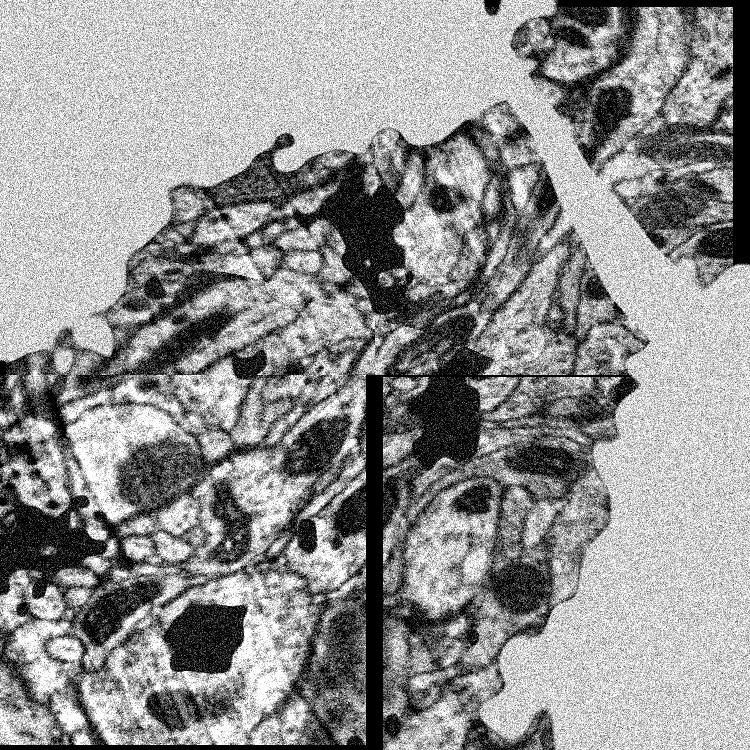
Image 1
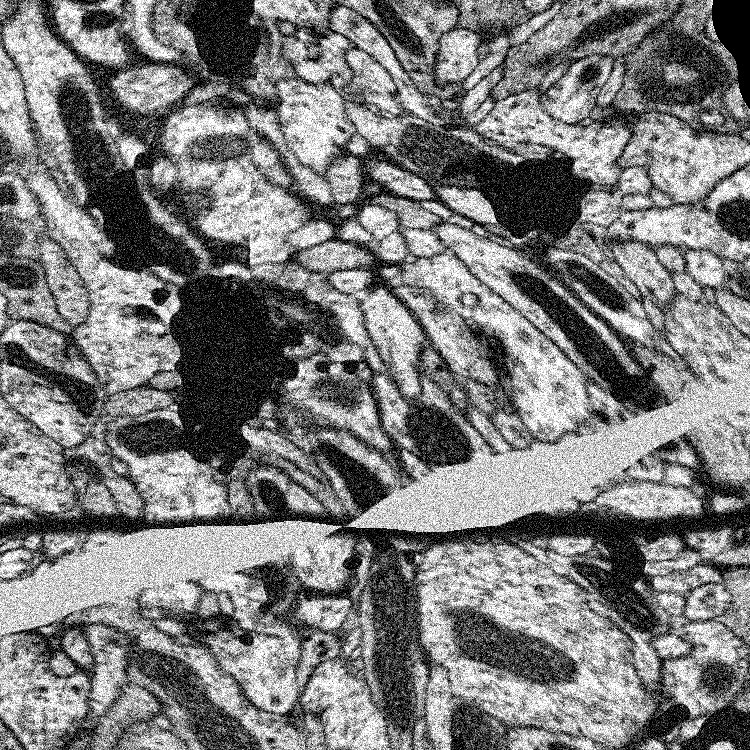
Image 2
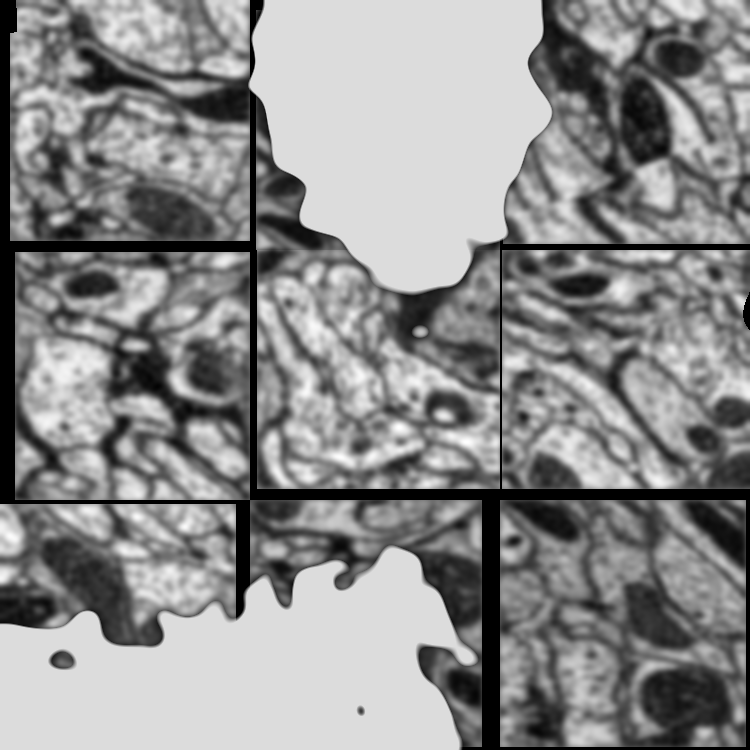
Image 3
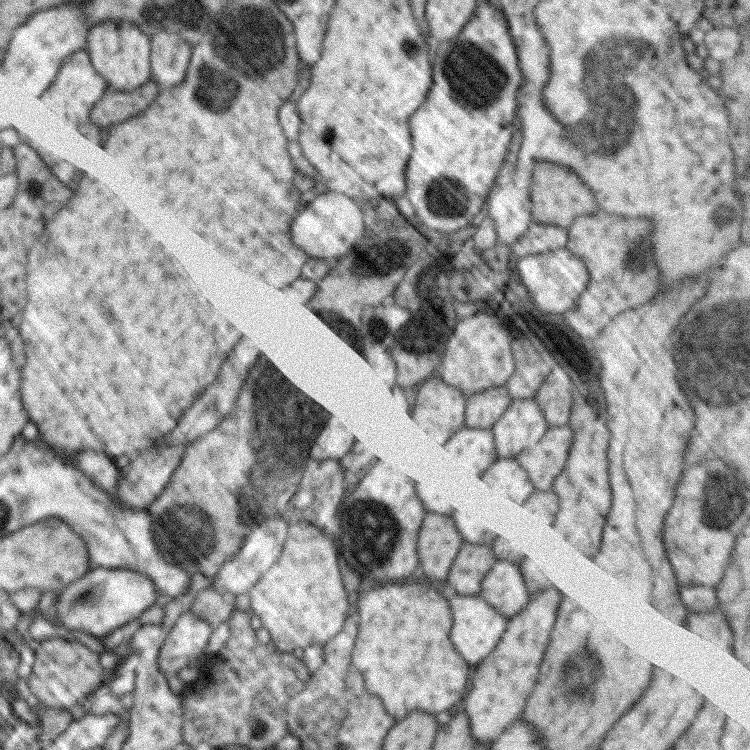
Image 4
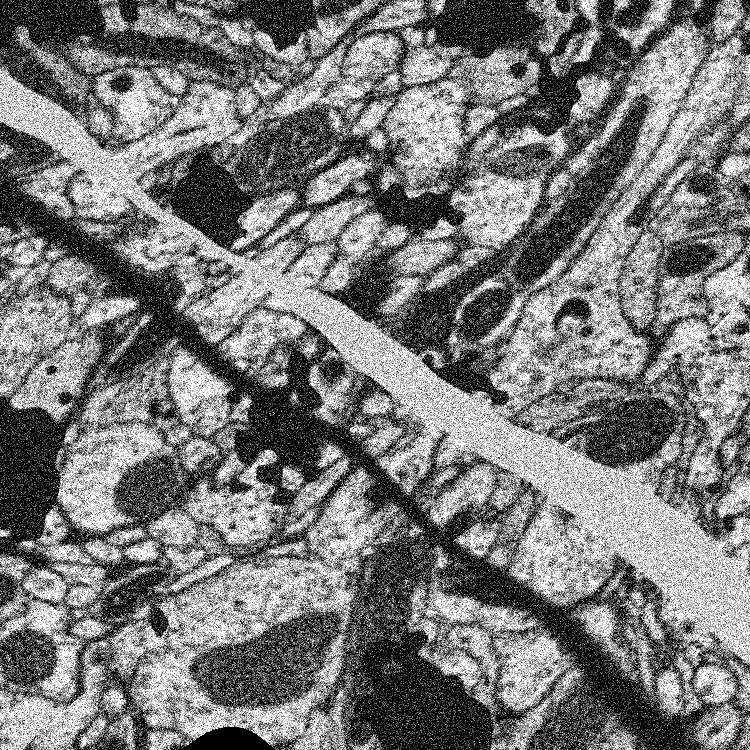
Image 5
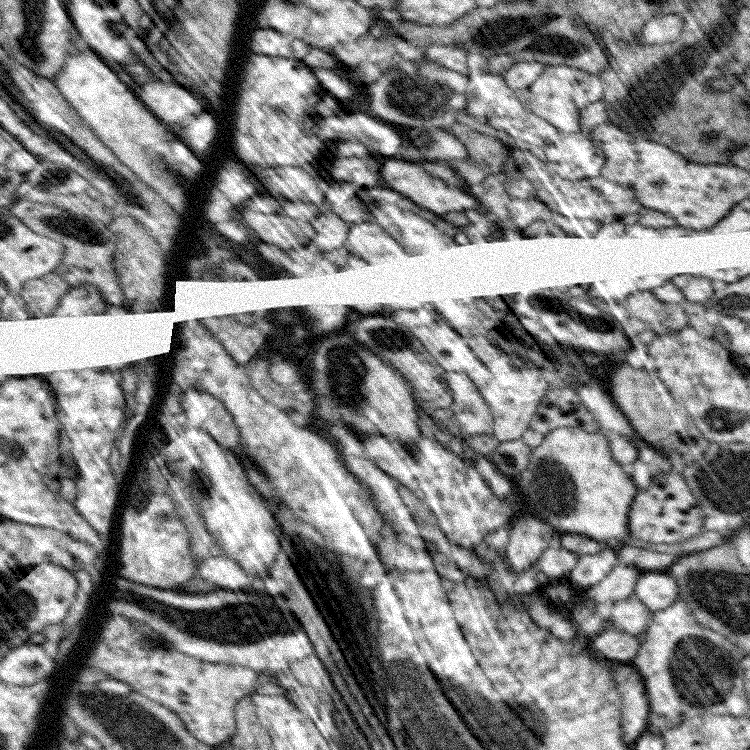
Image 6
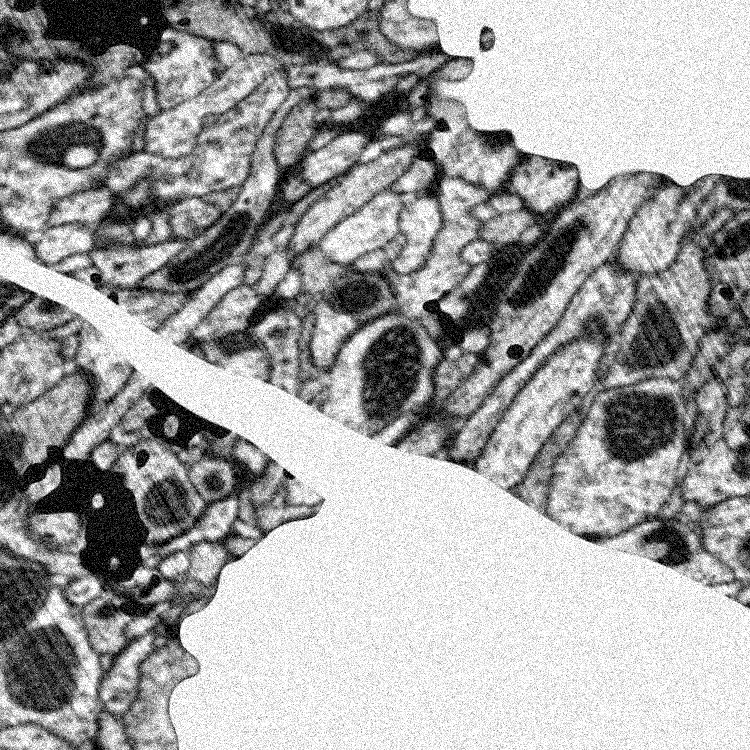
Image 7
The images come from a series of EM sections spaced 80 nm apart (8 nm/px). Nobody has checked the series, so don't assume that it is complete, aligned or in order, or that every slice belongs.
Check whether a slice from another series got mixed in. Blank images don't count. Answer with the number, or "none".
4

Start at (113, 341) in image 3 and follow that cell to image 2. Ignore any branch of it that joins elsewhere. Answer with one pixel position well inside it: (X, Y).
(318, 70)

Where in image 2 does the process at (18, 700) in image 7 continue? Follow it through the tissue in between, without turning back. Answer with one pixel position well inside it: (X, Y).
(715, 673)

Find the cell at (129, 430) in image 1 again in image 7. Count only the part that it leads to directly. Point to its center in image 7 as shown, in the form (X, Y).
(146, 499)

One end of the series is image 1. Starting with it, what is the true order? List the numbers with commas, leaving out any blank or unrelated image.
1, 2, 5, 6, 3, 7

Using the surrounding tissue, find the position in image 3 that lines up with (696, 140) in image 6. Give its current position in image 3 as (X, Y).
(469, 365)

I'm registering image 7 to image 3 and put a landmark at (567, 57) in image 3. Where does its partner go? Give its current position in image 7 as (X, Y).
(474, 297)

